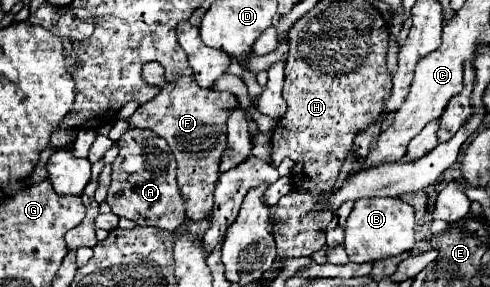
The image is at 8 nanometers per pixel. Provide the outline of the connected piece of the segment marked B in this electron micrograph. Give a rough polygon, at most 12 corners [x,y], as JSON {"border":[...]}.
{"border":[[357,199],[345,225],[353,263],[415,245],[415,209]]}

